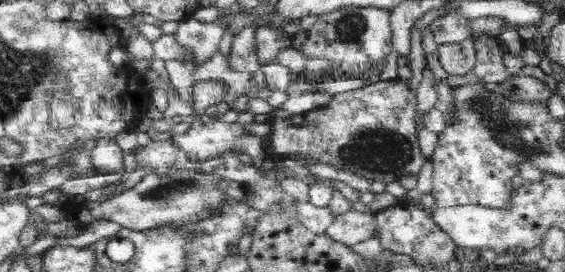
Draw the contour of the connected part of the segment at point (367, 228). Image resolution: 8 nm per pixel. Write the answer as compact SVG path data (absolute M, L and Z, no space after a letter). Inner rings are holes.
M350 209L336 216L327 228L327 236L344 246L354 246L360 242L368 242L376 236L374 212L358 212Z

